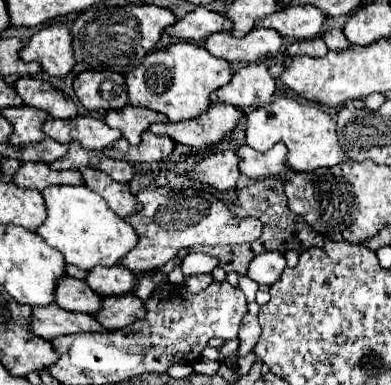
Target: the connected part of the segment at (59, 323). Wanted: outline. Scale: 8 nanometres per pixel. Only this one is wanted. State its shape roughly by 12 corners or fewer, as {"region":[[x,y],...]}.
{"region":[[53,305],[31,309],[29,329],[43,339],[105,333],[93,315]]}

